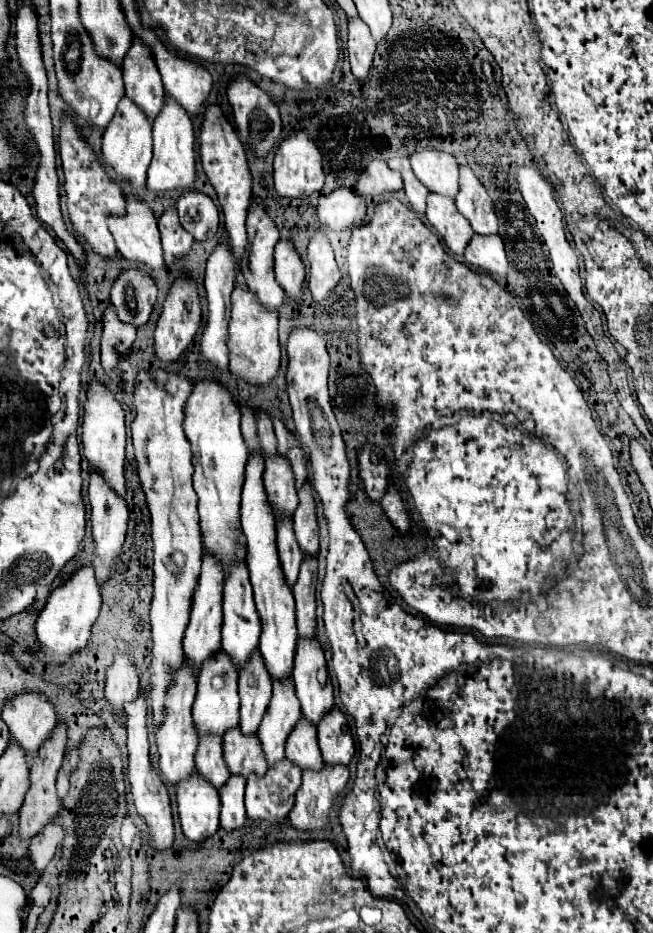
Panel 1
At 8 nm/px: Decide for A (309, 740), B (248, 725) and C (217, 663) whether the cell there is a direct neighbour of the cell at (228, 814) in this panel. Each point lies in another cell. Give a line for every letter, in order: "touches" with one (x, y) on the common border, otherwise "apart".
A: apart
B: apart
C: apart

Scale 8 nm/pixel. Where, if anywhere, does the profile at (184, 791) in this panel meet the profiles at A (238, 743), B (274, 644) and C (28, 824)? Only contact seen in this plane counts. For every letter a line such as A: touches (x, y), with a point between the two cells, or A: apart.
A: apart
B: apart
C: apart

